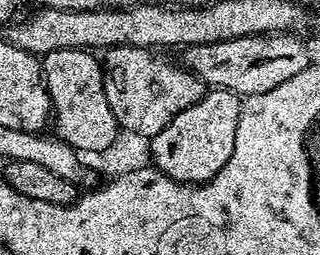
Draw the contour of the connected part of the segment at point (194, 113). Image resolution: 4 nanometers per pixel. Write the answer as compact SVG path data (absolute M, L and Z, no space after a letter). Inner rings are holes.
M206 89L199 101L191 104L191 108L183 108L163 132L149 139L152 165L176 182L196 184L214 178L235 149L235 128L242 101L242 95L230 90Z

